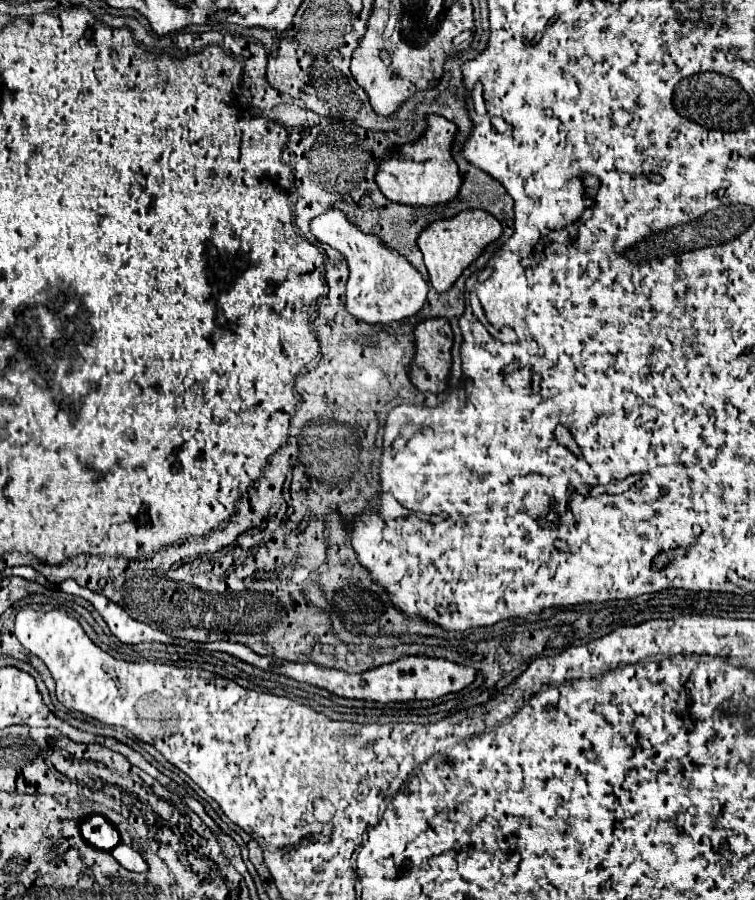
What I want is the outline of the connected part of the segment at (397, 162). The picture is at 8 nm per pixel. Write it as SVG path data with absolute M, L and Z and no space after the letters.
M436 114L426 116L426 130L416 142L394 146L390 156L382 158L376 170L376 184L380 192L392 202L410 206L432 206L454 198L458 194L458 186L462 184L458 166L450 156L454 136L456 126L450 120Z

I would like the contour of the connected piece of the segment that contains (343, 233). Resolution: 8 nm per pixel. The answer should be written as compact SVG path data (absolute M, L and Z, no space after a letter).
M328 210L326 214L314 218L312 232L320 242L326 242L346 256L350 268L350 278L346 284L346 310L352 316L370 324L388 324L403 321L423 307L428 284L422 274L418 274L418 270L402 254L380 242L378 236L364 234L338 210Z

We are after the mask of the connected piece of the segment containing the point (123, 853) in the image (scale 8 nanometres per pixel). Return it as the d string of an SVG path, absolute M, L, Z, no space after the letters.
M118 844L114 850L112 850L112 856L128 870L134 870L134 872L142 872L146 870L146 862L144 858L132 848L132 846L126 846L126 844Z

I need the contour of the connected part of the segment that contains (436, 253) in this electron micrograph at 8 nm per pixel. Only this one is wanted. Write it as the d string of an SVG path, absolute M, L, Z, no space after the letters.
M464 210L452 218L434 220L418 236L418 248L424 256L424 264L430 274L430 284L438 292L446 292L462 274L462 270L472 264L480 252L502 234L500 222L486 210Z

